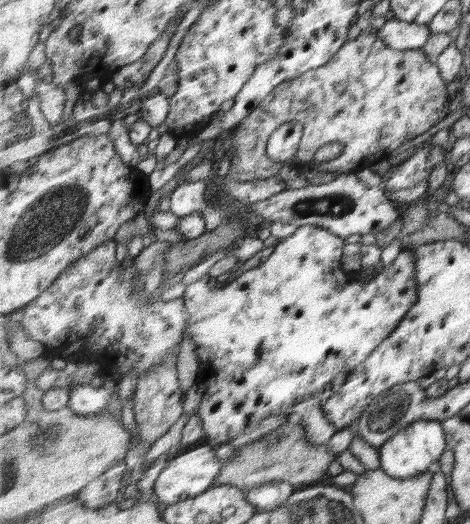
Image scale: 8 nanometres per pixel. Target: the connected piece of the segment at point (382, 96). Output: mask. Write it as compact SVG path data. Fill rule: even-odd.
M369 27L355 40L346 42L346 45L328 64L310 70L274 89L266 101L234 130L230 150L236 153L231 160L232 169L229 176L238 182L254 182L275 177L286 166L292 165L298 168L308 166L316 159L316 153L324 145L331 143L344 144L345 149L338 158L322 162L320 170L348 174L348 172L358 173L370 168L378 161L388 160L402 145L424 135L445 119L447 115L444 114L444 109L448 101L448 84L442 75L441 66L428 57L426 50L423 48L413 51L394 49L380 37L378 29ZM292 121L300 121L305 126L300 151L295 158L278 163L279 161L269 156L268 142L276 130L282 128L284 123Z

